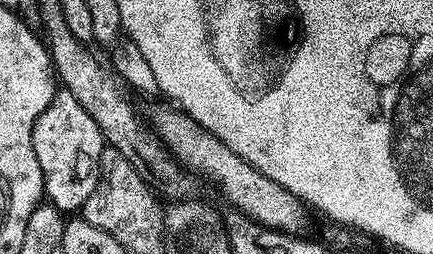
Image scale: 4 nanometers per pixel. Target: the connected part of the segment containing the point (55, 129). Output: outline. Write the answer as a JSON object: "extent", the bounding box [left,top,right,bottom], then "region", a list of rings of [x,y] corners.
{"extent":[34,90,105,212],"region":[[[69,90],[57,92],[46,112],[42,112],[34,124],[34,156],[38,156],[38,168],[42,168],[47,201],[57,210],[76,212],[86,204],[100,176],[100,157],[105,145],[102,132],[90,112],[74,100]]]}

